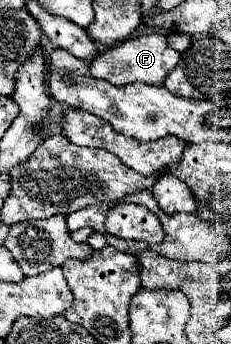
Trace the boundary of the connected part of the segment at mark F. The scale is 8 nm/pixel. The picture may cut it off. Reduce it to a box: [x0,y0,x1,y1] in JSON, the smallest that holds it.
[91,33,181,85]

